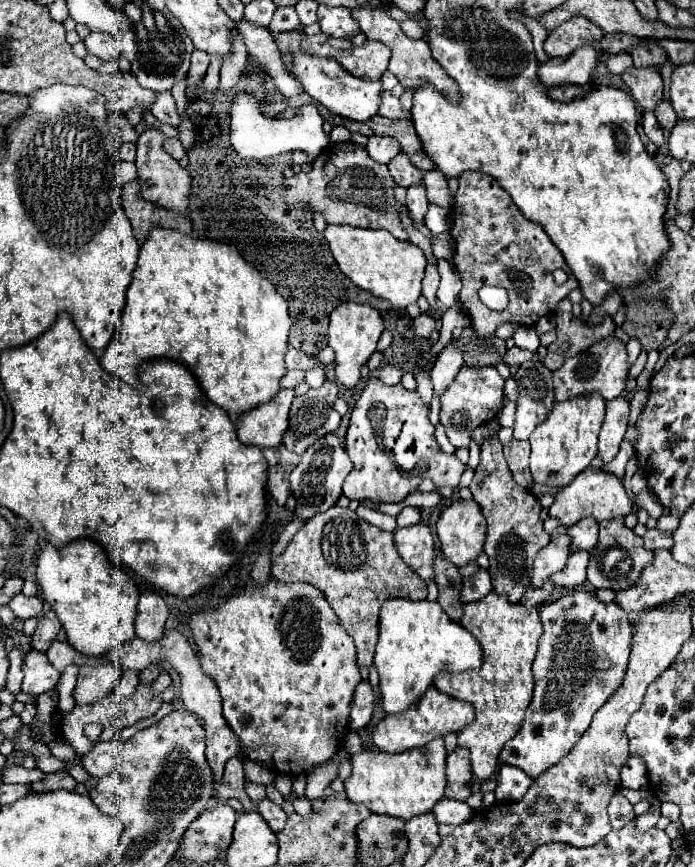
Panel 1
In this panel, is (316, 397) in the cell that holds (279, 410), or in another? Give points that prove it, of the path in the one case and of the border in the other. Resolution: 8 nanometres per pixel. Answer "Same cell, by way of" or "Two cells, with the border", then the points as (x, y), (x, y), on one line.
Two cells, with the border (282, 443), (282, 437), (284, 437), (284, 433), (288, 430), (289, 410), (292, 406), (294, 397), (296, 396)

